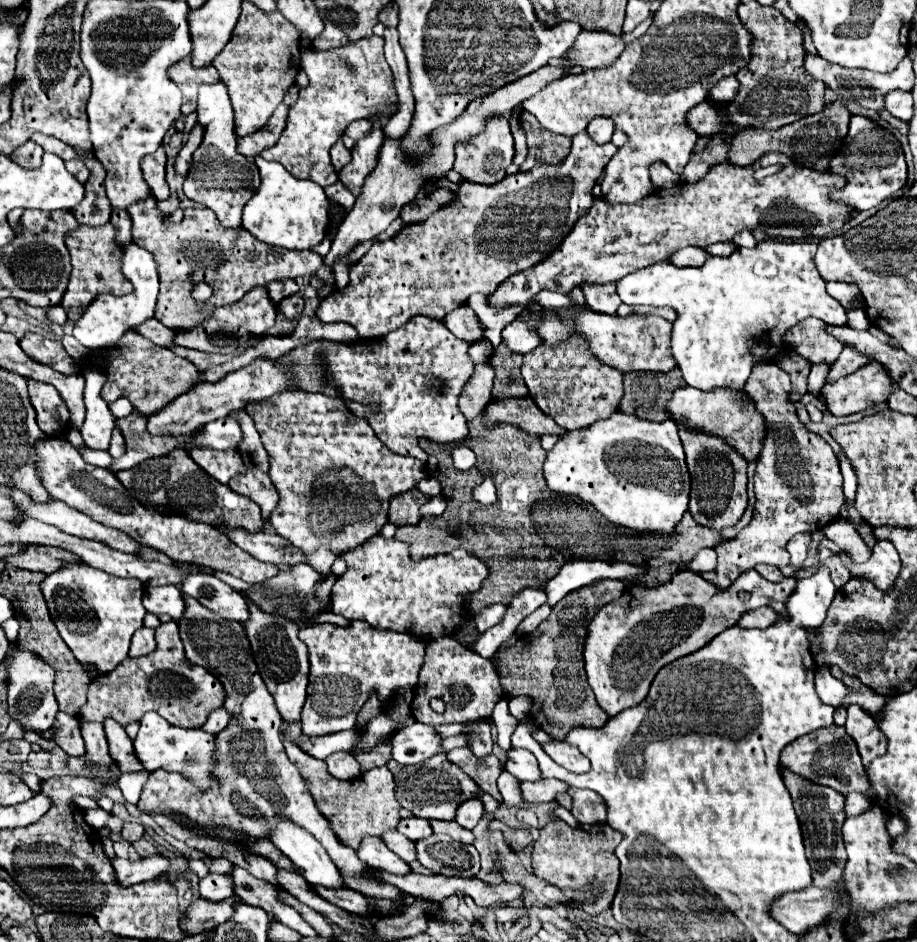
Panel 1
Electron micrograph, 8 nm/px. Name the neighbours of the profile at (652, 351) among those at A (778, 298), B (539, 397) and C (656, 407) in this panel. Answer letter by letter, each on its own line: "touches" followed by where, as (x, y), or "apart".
A: touches (670, 346)
B: touches (588, 352)
C: touches (659, 372)

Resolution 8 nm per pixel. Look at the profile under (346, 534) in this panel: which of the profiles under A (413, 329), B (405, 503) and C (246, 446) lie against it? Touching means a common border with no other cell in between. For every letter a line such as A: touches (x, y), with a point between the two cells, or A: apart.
A: touches (388, 447)
B: touches (396, 495)
C: touches (268, 460)

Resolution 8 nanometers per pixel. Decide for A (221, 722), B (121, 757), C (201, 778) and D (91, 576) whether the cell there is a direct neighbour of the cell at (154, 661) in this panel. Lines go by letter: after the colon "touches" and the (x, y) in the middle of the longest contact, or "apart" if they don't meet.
A: touches (210, 715)
B: touches (114, 719)
C: touches (168, 721)
D: touches (115, 667)

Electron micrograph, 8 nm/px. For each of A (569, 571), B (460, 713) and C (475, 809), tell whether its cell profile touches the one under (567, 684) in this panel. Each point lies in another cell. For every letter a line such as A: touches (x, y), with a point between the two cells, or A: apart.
A: touches (587, 585)
B: touches (499, 680)
C: apart

